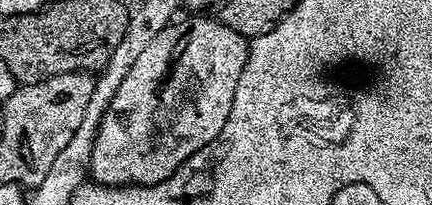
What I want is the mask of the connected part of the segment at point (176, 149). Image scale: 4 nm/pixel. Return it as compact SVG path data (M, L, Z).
M194 16L191 22L171 21L169 26L165 26L159 32L156 40L152 40L152 44L148 44L148 48L144 52L140 52L140 56L136 59L136 64L132 64L132 69L128 71L128 76L124 76L124 80L120 83L116 96L112 96L112 104L108 104L108 112L104 112L102 117L102 127L98 130L96 144L92 148L89 172L89 177L97 185L155 186L164 180L168 180L191 156L196 152L200 152L200 148L204 148L212 140L216 140L216 136L220 136L220 132L228 120L228 112L232 112L232 100L236 92L236 84L240 84L240 76L244 72L244 64L248 60L250 42L240 32L228 28L217 17L210 17L214 16Z

